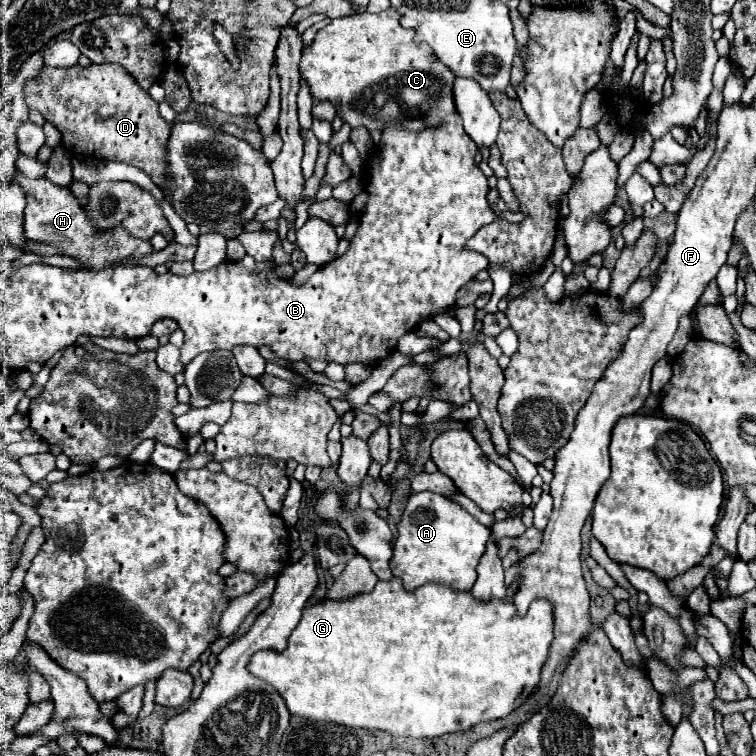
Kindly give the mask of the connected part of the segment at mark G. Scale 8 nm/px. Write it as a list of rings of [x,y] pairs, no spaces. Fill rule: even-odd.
[[[392,578],[388,582],[378,582],[372,592],[358,594],[348,600],[338,602],[318,602],[314,606],[304,608],[304,616],[296,630],[290,634],[288,648],[284,652],[256,652],[248,664],[248,670],[262,678],[264,682],[272,684],[282,698],[286,700],[286,706],[290,714],[304,716],[318,722],[336,722],[350,728],[368,728],[368,730],[384,730],[394,736],[412,736],[412,738],[436,738],[442,734],[452,732],[466,732],[474,728],[478,722],[492,722],[502,720],[516,708],[520,708],[526,698],[538,688],[540,684],[540,670],[546,664],[550,644],[554,640],[554,612],[550,600],[534,600],[526,612],[526,616],[518,616],[514,604],[504,600],[476,600],[470,592],[456,592],[444,584],[422,584],[418,590],[406,590],[400,578]]]

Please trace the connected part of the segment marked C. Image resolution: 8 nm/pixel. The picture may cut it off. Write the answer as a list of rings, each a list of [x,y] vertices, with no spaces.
[[[392,8],[380,12],[380,14],[368,14],[368,12],[362,12],[362,14],[352,14],[352,16],[346,16],[346,18],[336,18],[332,20],[328,26],[324,26],[322,30],[318,30],[318,34],[314,36],[312,44],[310,46],[304,46],[302,48],[302,58],[300,58],[300,80],[304,80],[310,88],[310,94],[314,100],[318,102],[336,102],[338,110],[336,114],[340,114],[340,118],[350,124],[352,128],[360,128],[364,126],[366,130],[384,130],[386,126],[396,126],[396,128],[404,128],[404,130],[424,130],[428,126],[436,126],[444,116],[450,116],[454,114],[454,98],[452,98],[452,84],[454,84],[454,74],[432,54],[432,48],[428,46],[420,46],[414,42],[414,30],[406,30],[400,26],[398,22],[398,12],[394,12]]]

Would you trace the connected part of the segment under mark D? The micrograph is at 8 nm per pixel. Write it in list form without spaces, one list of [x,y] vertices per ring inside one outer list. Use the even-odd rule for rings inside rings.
[[[76,64],[68,72],[46,66],[24,86],[24,98],[30,108],[38,110],[62,134],[62,146],[68,152],[126,162],[144,170],[158,186],[168,184],[162,158],[170,126],[160,118],[158,102],[118,64],[90,64],[86,68]]]

